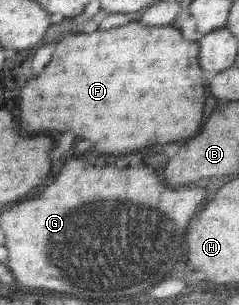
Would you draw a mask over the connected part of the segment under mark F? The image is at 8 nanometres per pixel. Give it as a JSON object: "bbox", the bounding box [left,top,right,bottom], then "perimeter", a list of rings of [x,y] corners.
{"bbox":[21,23,205,153],"perimeter":[[[129,23],[123,27],[67,35],[55,49],[55,57],[39,77],[29,81],[21,91],[21,123],[27,133],[71,131],[93,143],[103,153],[127,153],[123,149],[147,147],[153,143],[173,143],[191,139],[203,123],[205,109],[205,79],[199,67],[199,44],[187,40],[179,29],[171,26],[147,27]]]}

